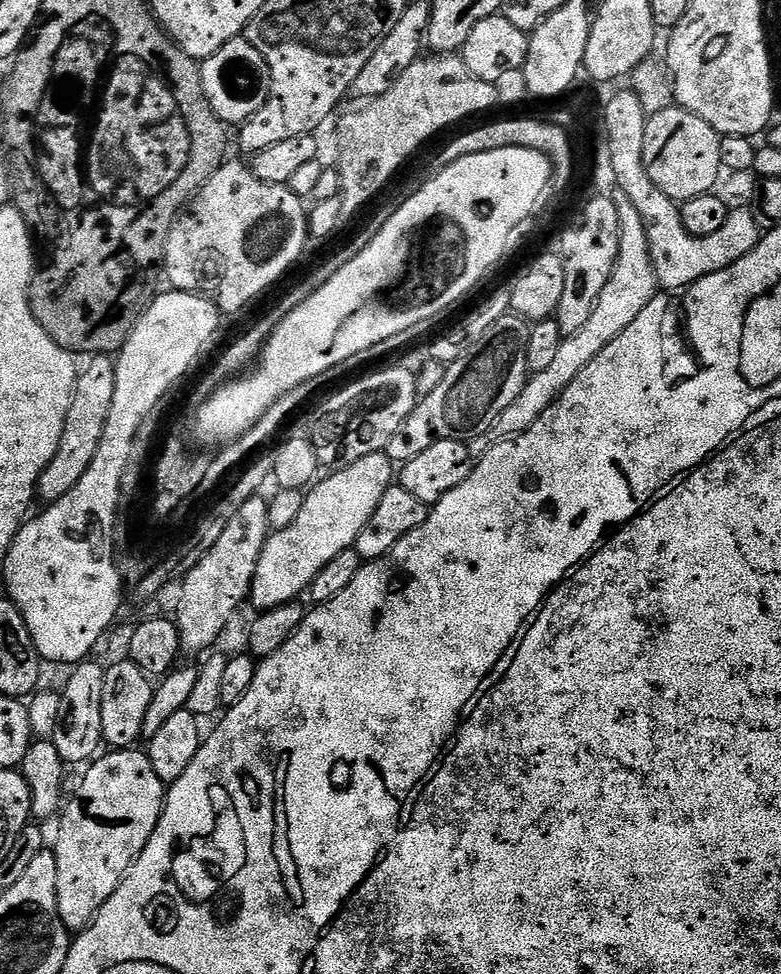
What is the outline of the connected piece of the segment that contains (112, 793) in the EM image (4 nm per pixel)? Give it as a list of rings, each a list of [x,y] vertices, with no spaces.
[[[112,750],[109,751],[109,756],[101,755],[99,758],[93,759],[91,763],[87,765],[87,768],[89,767],[88,773],[81,778],[80,785],[76,788],[76,797],[74,797],[73,800],[71,797],[71,799],[63,805],[62,815],[59,817],[59,820],[61,819],[60,833],[56,836],[54,851],[56,854],[56,861],[58,862],[58,914],[62,918],[62,922],[68,928],[69,933],[79,934],[83,932],[84,929],[96,919],[98,910],[102,910],[102,906],[110,898],[110,894],[114,894],[114,890],[118,890],[118,886],[124,880],[124,876],[128,872],[128,867],[130,867],[142,854],[146,842],[152,837],[154,830],[158,826],[161,812],[164,811],[166,785],[164,781],[158,778],[158,774],[150,762],[147,751],[136,751],[137,750]]]

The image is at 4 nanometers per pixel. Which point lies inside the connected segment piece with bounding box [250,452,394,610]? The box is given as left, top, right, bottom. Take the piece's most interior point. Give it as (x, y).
(333, 514)

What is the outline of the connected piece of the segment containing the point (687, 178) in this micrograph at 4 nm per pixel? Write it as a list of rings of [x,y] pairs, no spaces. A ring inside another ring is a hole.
[[[673,106],[648,117],[646,126],[646,146],[644,147],[644,165],[650,182],[662,190],[669,198],[683,202],[698,198],[717,186],[716,179],[722,176],[718,146],[720,133],[713,130],[698,114],[687,112],[685,108]]]

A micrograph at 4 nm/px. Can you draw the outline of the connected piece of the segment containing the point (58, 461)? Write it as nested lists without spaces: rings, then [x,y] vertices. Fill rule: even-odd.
[[[96,354],[89,360],[92,361],[85,368],[83,365],[76,378],[70,410],[66,414],[66,426],[62,430],[62,442],[36,484],[39,499],[44,499],[44,502],[62,498],[70,490],[74,490],[74,486],[78,486],[78,478],[82,478],[82,474],[90,470],[90,462],[94,462],[94,454],[98,454],[98,446],[106,430],[106,418],[110,418],[110,406],[114,402],[116,365],[113,357],[108,354]]]

